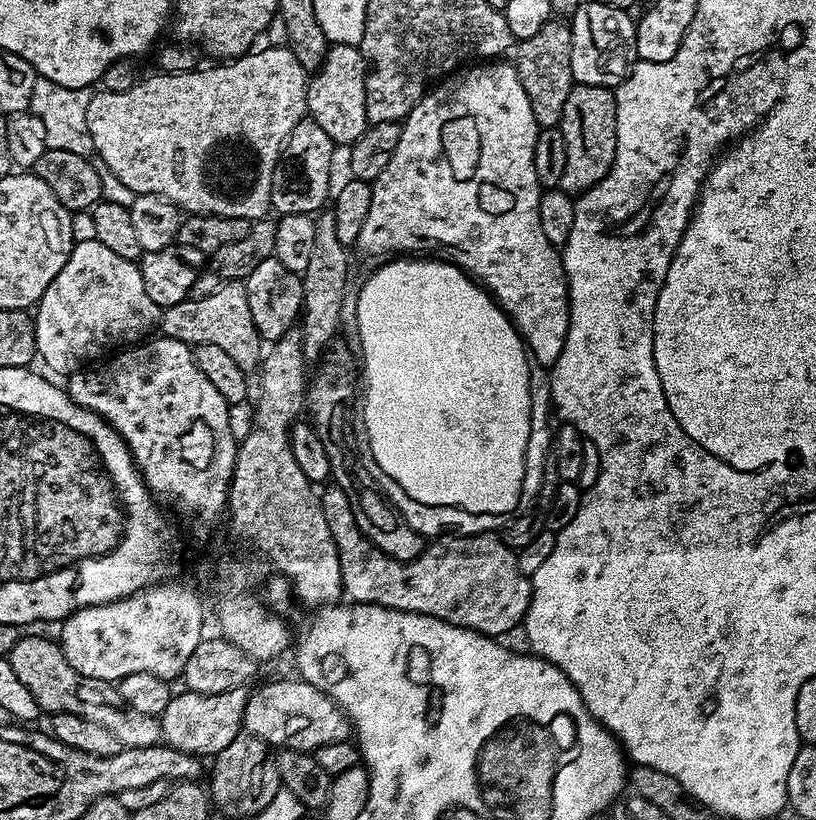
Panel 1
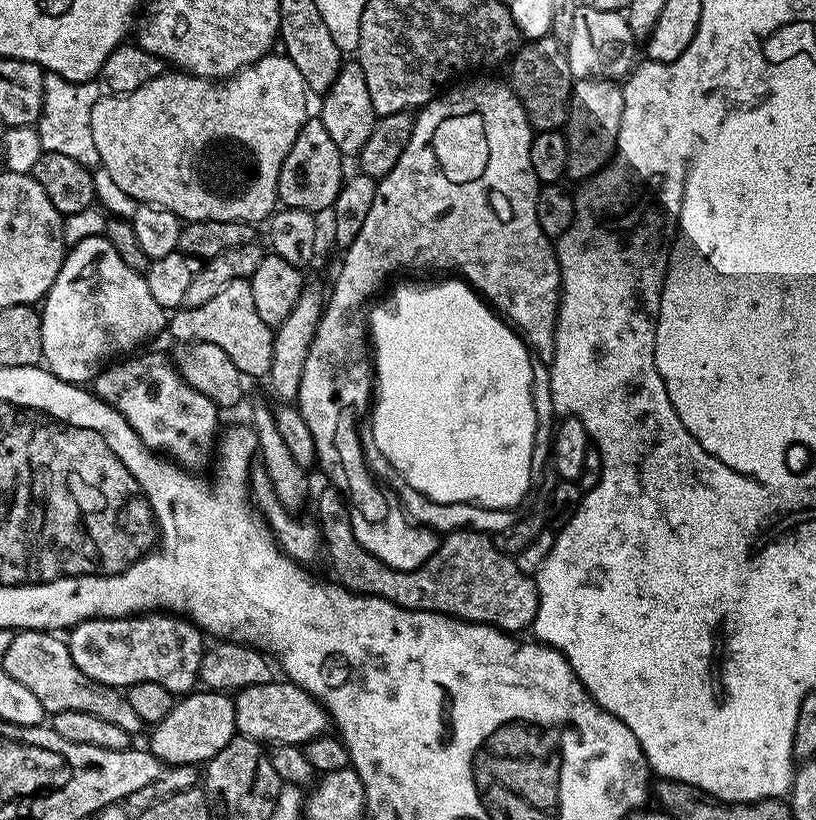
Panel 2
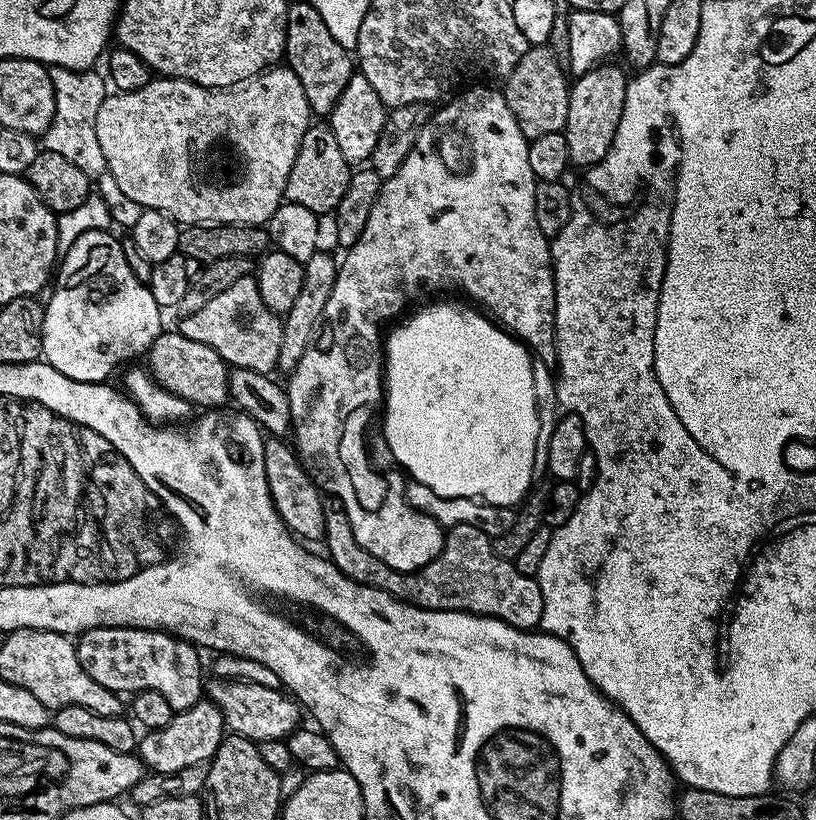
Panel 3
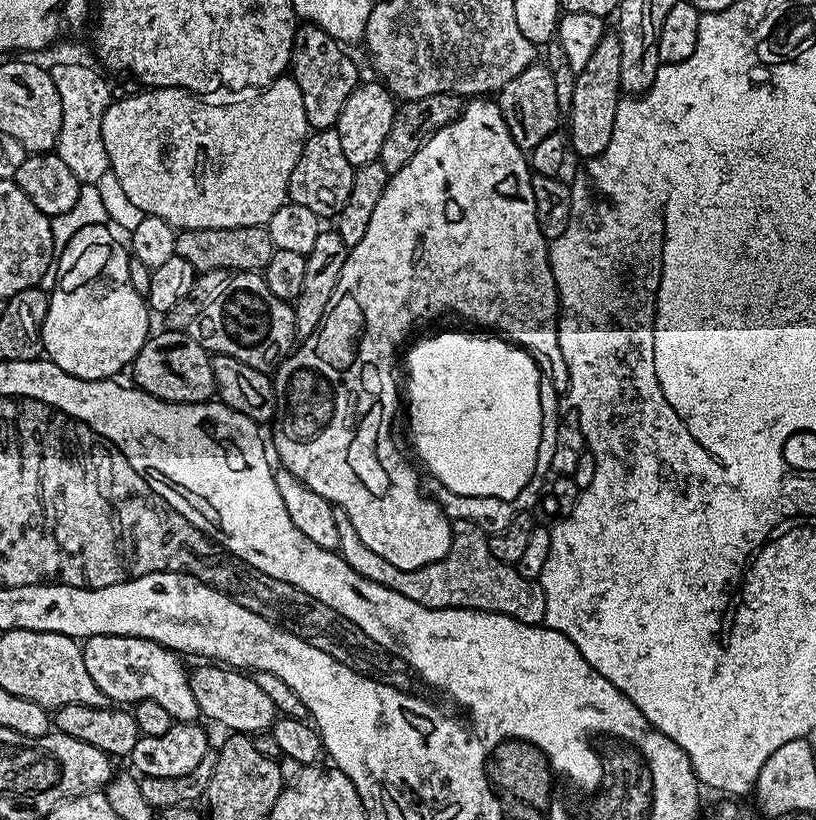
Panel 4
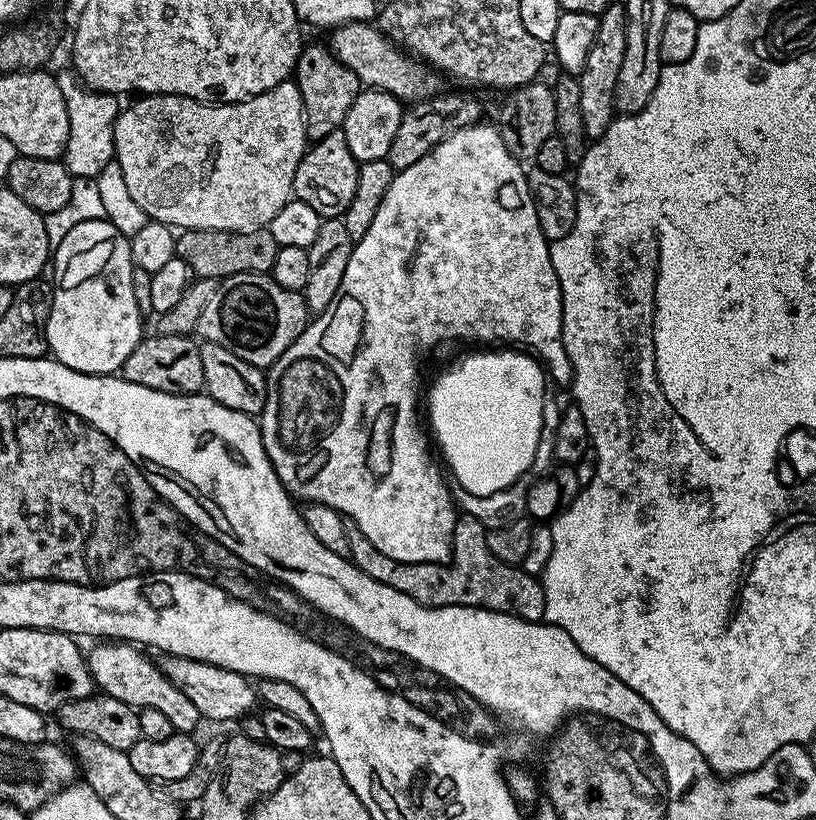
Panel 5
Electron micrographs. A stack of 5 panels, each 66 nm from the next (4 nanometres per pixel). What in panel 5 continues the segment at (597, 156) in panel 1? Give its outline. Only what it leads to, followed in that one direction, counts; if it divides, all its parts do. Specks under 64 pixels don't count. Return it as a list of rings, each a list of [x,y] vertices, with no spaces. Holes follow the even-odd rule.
[[[613,2],[598,17],[598,30],[594,46],[586,58],[586,66],[579,74],[581,86],[582,123],[589,141],[595,142],[606,134],[614,119],[618,70],[622,70],[622,57],[626,54],[626,14],[623,3]]]

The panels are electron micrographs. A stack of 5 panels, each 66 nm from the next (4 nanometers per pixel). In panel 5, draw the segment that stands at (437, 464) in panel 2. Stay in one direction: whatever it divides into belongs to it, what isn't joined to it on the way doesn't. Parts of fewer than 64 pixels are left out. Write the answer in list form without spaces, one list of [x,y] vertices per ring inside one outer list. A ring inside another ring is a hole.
[[[496,350],[469,351],[472,352],[469,356],[454,361],[426,392],[426,420],[442,460],[444,455],[446,468],[448,463],[447,471],[452,471],[454,480],[464,481],[468,488],[478,493],[504,487],[528,460],[532,460],[536,428],[540,428],[540,392],[546,387],[545,369],[531,355],[520,350],[492,351]]]

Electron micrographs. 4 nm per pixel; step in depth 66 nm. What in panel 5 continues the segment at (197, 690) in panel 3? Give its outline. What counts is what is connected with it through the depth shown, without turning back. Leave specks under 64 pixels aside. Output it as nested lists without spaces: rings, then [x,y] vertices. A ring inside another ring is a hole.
[[[96,642],[93,644],[96,645],[90,650],[87,649],[86,652],[88,673],[92,675],[93,685],[103,695],[118,698],[118,702],[126,702],[126,706],[137,710],[142,708],[158,710],[170,721],[170,726],[174,726],[177,732],[192,734],[197,731],[195,728],[202,724],[202,718],[194,707],[194,702],[190,702],[190,698],[186,698],[186,694],[182,694],[182,690],[178,686],[174,686],[174,682],[170,682],[170,678],[166,678],[166,674],[160,669],[159,663],[155,659],[151,660],[148,657],[151,655],[147,651],[127,642]]]

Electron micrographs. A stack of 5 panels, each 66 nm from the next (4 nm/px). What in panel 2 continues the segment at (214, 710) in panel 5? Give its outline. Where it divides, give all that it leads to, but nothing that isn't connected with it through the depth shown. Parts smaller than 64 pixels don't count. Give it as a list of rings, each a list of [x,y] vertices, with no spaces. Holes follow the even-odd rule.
[[[273,682],[241,688],[235,693],[237,733],[265,745],[295,744],[303,746],[315,736],[329,731],[330,717],[324,707],[305,688],[291,682]]]

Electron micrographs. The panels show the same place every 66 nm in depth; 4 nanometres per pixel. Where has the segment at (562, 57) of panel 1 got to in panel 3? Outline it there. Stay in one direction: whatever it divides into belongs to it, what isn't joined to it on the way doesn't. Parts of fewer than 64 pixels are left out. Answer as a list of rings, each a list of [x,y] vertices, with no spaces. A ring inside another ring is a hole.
[[[547,46],[529,47],[528,53],[514,66],[514,70],[503,81],[502,91],[514,118],[518,122],[518,130],[526,139],[542,138],[542,134],[563,132],[568,113],[569,77],[566,71],[558,66]]]

